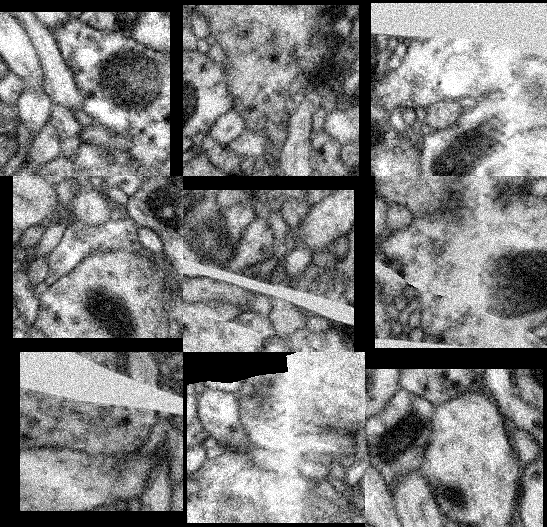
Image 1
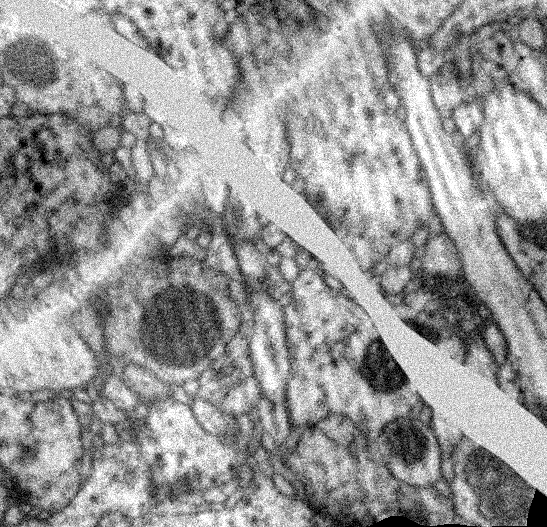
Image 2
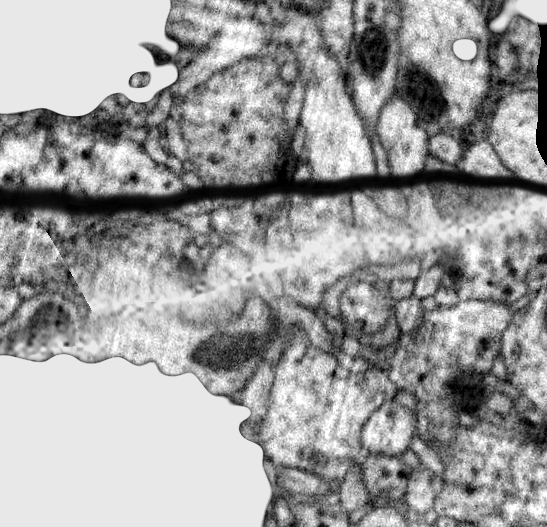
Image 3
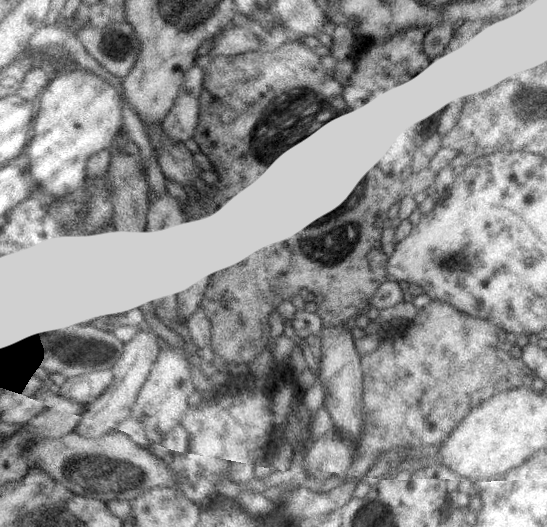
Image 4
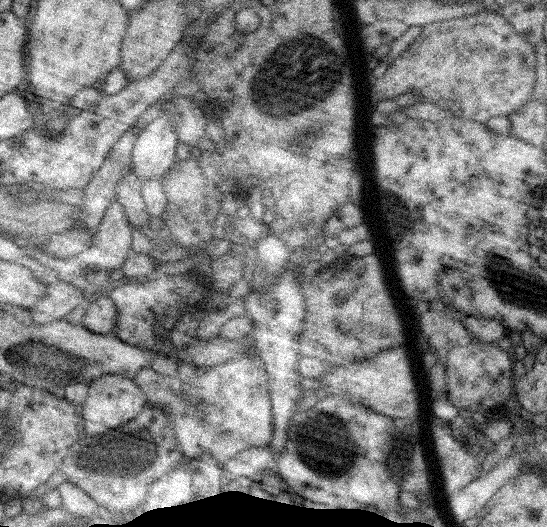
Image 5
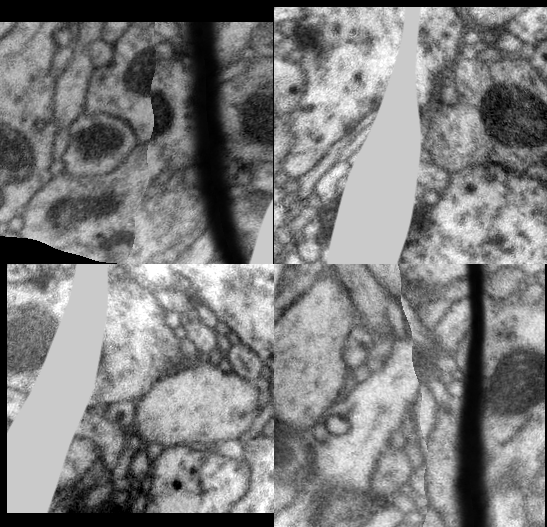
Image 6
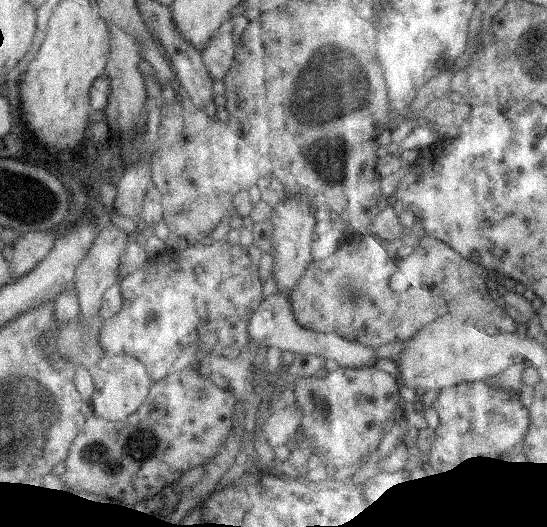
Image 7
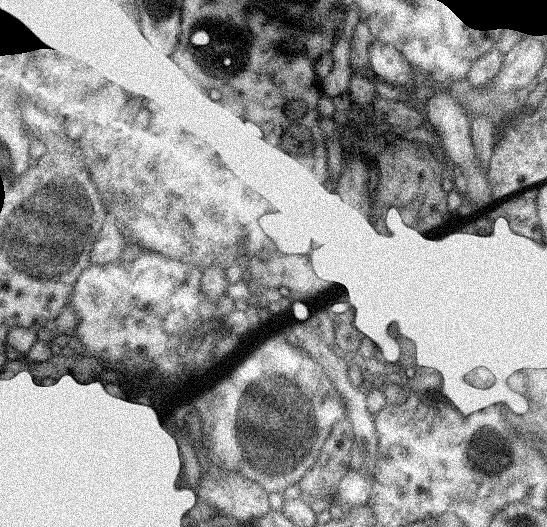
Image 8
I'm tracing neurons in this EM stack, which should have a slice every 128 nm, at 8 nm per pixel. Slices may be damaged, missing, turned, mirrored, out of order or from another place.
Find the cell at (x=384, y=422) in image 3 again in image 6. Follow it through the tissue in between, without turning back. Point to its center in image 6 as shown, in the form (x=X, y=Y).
(x=99, y=145)

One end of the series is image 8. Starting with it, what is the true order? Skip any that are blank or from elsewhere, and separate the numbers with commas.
8, 2, 6, 7, 4, 5, 1, 3

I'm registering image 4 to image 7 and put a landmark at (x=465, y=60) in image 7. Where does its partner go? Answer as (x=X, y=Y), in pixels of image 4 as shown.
(x=448, y=124)

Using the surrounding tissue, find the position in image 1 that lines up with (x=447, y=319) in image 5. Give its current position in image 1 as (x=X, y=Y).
(x=488, y=110)

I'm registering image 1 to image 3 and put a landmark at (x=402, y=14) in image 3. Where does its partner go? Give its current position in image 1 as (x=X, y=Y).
(x=414, y=416)

